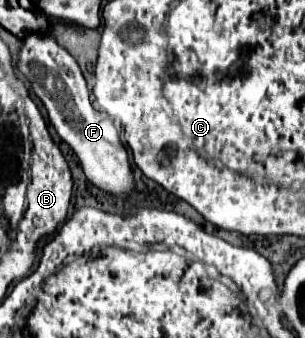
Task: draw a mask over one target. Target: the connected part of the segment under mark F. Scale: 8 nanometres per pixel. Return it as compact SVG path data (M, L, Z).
M28 34L20 44L16 70L48 110L48 118L60 138L70 144L80 158L88 180L110 194L126 196L134 188L134 178L126 148L122 146L120 131L108 114L92 108L86 80L68 50L62 48L50 34Z

